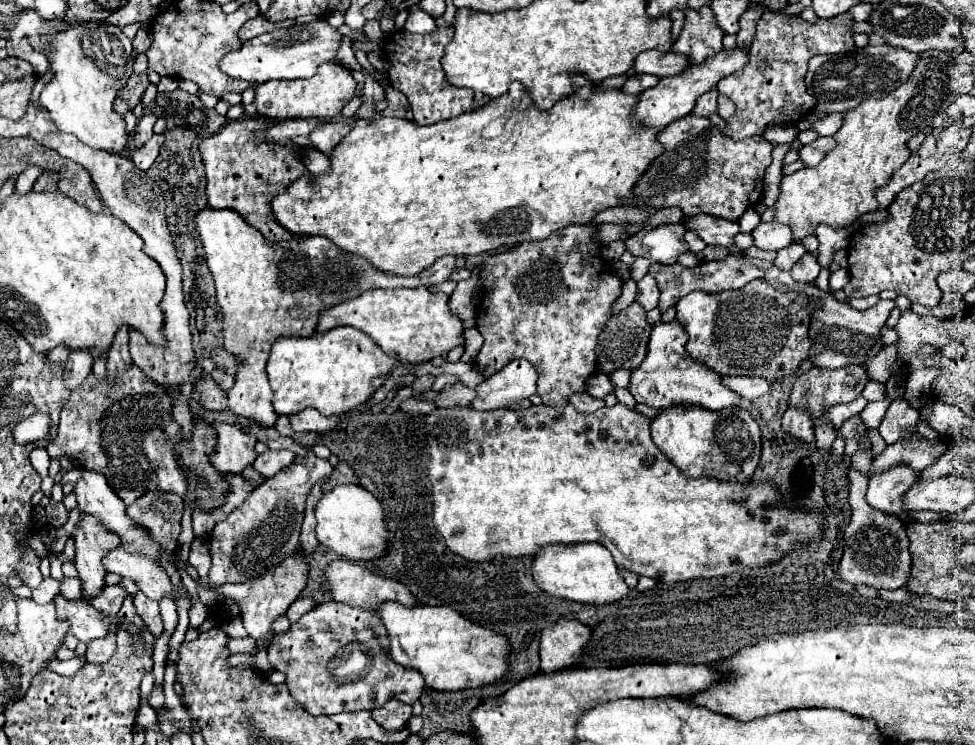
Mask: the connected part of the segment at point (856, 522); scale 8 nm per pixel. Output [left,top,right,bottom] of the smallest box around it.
[839,467,911,589]

